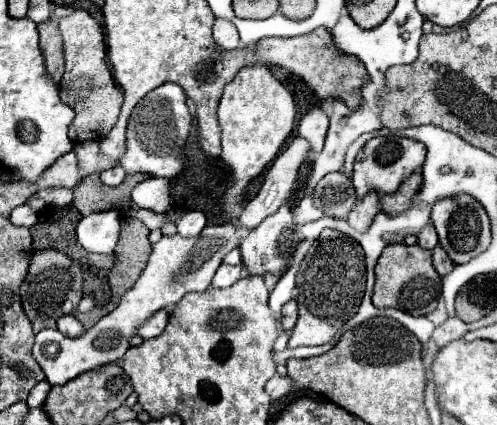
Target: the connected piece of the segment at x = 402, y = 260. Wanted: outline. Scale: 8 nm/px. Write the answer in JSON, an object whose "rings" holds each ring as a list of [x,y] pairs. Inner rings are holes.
{"rings":[[[392,244],[384,248],[376,264],[376,286],[372,304],[376,308],[398,308],[410,316],[426,316],[436,308],[440,298],[440,276],[432,266],[432,252],[406,244]]]}

